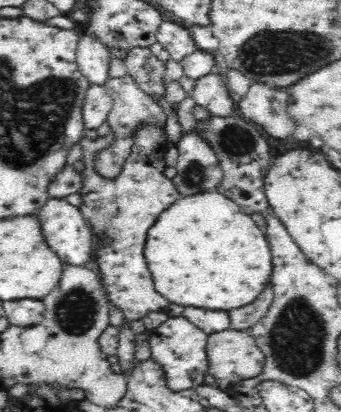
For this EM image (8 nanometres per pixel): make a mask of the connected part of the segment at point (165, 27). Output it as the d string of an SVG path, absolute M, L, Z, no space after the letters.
M164 19L159 25L155 37L166 49L169 58L180 62L185 56L192 54L197 49L191 31L183 24L176 24L176 21Z

